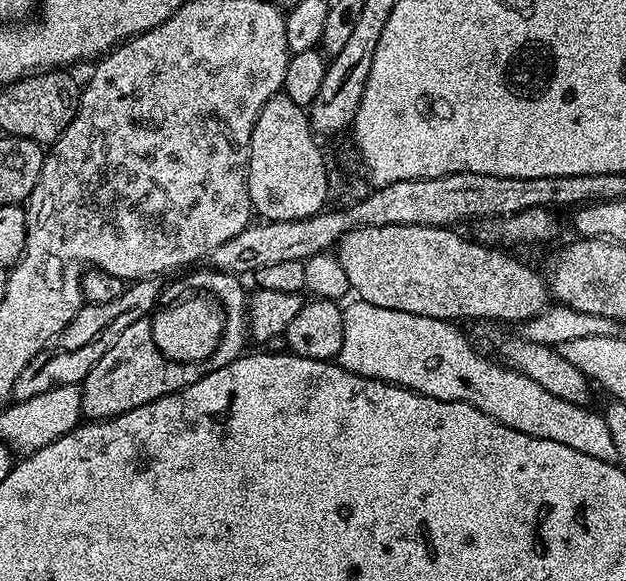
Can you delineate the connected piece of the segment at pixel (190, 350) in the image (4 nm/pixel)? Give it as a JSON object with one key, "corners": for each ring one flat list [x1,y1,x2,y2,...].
{"corners":[[199,290,182,297,174,300,179,302,174,302,171,306,162,306,153,311,150,318,152,340,159,352,171,362,206,362,208,356,216,352,226,330,230,329,230,312,214,290]]}

